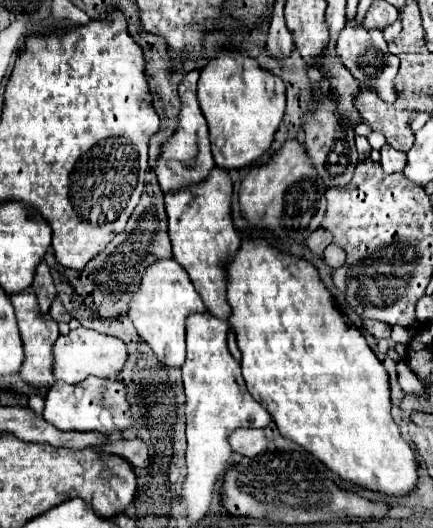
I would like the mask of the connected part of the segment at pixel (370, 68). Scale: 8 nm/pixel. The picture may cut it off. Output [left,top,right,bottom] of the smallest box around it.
[336,19,400,103]

